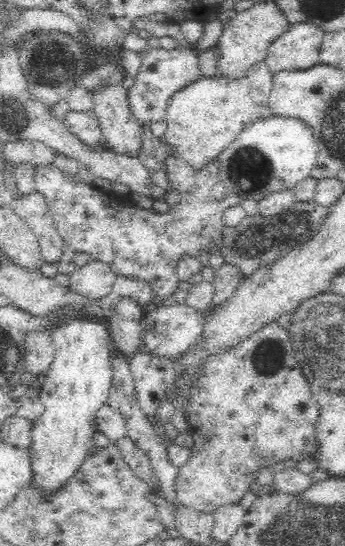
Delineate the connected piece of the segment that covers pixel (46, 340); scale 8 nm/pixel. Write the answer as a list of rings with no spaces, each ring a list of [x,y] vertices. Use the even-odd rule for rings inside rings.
[[[28,333],[25,342],[23,370],[33,375],[45,374],[54,361],[52,333]]]

